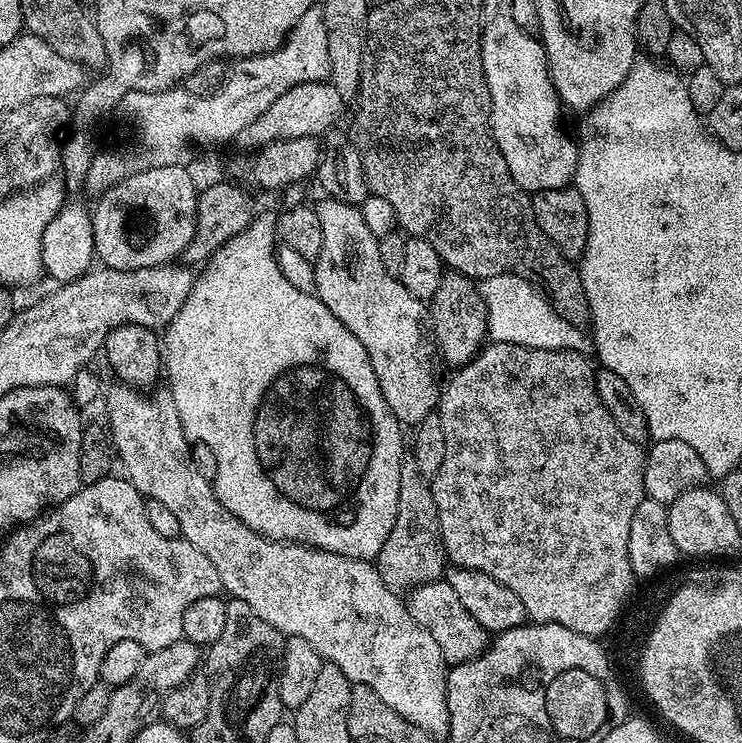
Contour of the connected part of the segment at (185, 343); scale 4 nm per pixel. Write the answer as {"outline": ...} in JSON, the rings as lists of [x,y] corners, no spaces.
{"outline":[[[264,212],[264,213],[262,213],[262,214],[261,214],[261,216],[260,216],[260,213],[259,213],[259,215],[257,215],[257,216],[256,216],[256,217],[255,217],[255,219],[253,219],[253,222],[252,222],[252,224],[251,224],[251,225],[250,225],[250,226],[249,226],[249,228],[248,228],[248,229],[246,229],[246,230],[245,230],[245,232],[243,232],[243,233],[242,233],[242,234],[238,234],[238,235],[237,235],[237,236],[235,236],[235,237],[234,237],[234,238],[232,238],[232,239],[231,239],[231,240],[230,240],[230,242],[229,242],[229,243],[228,243],[228,244],[223,244],[223,246],[222,246],[222,247],[220,247],[220,248],[219,248],[219,249],[218,249],[218,250],[217,250],[217,251],[216,251],[216,252],[215,252],[215,253],[214,253],[214,255],[213,255],[213,256],[212,256],[212,258],[211,258],[211,260],[209,260],[209,261],[207,261],[207,263],[205,263],[205,264],[204,264],[204,265],[203,265],[203,268],[202,268],[202,271],[204,271],[204,273],[202,273],[202,274],[201,274],[201,276],[200,276],[200,273],[199,273],[199,275],[197,275],[197,276],[196,276],[196,277],[195,277],[195,279],[193,279],[193,282],[192,282],[192,289],[191,289],[191,290],[190,290],[190,294],[189,294],[189,295],[188,295],[188,297],[187,297],[187,298],[186,298],[186,302],[185,302],[185,303],[184,303],[184,305],[183,305],[183,306],[182,306],[182,310],[178,310],[178,314],[177,314],[177,315],[176,315],[176,316],[175,316],[175,318],[173,318],[173,320],[172,320],[172,321],[171,321],[171,322],[170,322],[170,323],[169,323],[169,324],[168,324],[168,327],[167,327],[167,328],[165,328],[165,329],[163,329],[163,332],[162,332],[162,368],[163,368],[163,371],[164,371],[164,372],[165,372],[165,373],[166,373],[166,380],[167,380],[167,376],[168,376],[168,384],[166,384],[166,388],[167,388],[167,391],[169,391],[169,392],[171,392],[171,394],[172,394],[172,397],[173,397],[173,398],[174,398],[174,406],[175,406],[175,407],[176,407],[176,409],[177,409],[177,410],[178,410],[178,418],[179,418],[179,419],[180,419],[180,421],[181,421],[181,422],[182,422],[182,430],[183,430],[183,431],[184,431],[184,433],[185,433],[185,434],[187,434],[187,435],[188,435],[188,439],[189,439],[189,441],[191,441],[191,443],[192,443],[192,444],[193,444],[193,445],[196,445],[196,446],[199,446],[199,444],[201,444],[201,446],[202,446],[202,447],[204,447],[204,448],[205,448],[205,450],[206,450],[206,451],[208,451],[208,452],[209,452],[209,454],[210,454],[210,455],[212,455],[212,460],[213,460],[213,462],[214,462],[214,463],[216,463],[216,476],[215,476],[215,475],[213,475],[213,476],[212,476],[212,477],[211,477],[211,482],[212,482],[212,489],[213,489],[213,490],[215,490],[215,491],[216,491],[216,497],[218,497],[218,498],[219,498],[219,500],[220,500],[220,501],[221,501],[221,502],[222,502],[222,506],[226,506],[226,510],[230,510],[230,514],[234,514],[234,518],[238,518],[238,519],[239,519],[239,520],[241,520],[241,521],[242,521],[242,522],[246,522],[246,526],[250,526],[250,530],[254,530],[254,531],[255,531],[255,532],[257,532],[257,533],[258,533],[258,534],[262,534],[262,535],[263,535],[263,536],[265,536],[265,537],[266,537],[266,538],[270,538],[270,539],[271,539],[271,540],[279,540],[279,541],[281,541],[281,542],[287,542],[287,543],[289,543],[289,544],[305,544],[305,545],[306,545],[306,546],[307,546],[307,548],[321,548],[321,549],[322,549],[322,550],[326,550],[326,551],[327,551],[327,552],[333,552],[333,553],[334,553],[334,554],[342,554],[342,555],[343,555],[343,556],[345,556],[345,557],[346,557],[346,558],[354,558],[354,559],[355,559],[355,560],[371,560],[371,561],[375,561],[375,559],[376,559],[376,556],[377,556],[377,555],[378,555],[378,554],[379,554],[379,551],[380,551],[380,550],[382,550],[382,544],[383,544],[383,543],[384,543],[384,542],[386,542],[386,538],[388,538],[388,537],[389,537],[389,535],[390,535],[390,530],[391,530],[391,527],[392,527],[392,526],[394,526],[394,520],[395,520],[395,515],[396,515],[396,514],[398,514],[398,486],[399,486],[399,474],[400,474],[400,468],[401,468],[401,463],[402,463],[402,461],[403,461],[403,460],[404,460],[404,459],[405,459],[405,456],[406,456],[406,440],[403,440],[403,438],[402,438],[402,437],[400,437],[400,431],[402,431],[402,425],[401,425],[401,423],[400,423],[400,421],[399,421],[399,420],[396,420],[396,419],[395,419],[395,418],[394,418],[394,414],[393,414],[393,413],[392,413],[392,411],[391,411],[391,410],[390,410],[390,406],[386,406],[386,398],[382,398],[382,390],[381,390],[381,389],[380,389],[380,383],[379,383],[379,382],[378,382],[378,378],[377,378],[377,377],[376,377],[376,375],[375,375],[375,374],[374,374],[374,366],[370,366],[370,356],[369,356],[369,355],[368,355],[368,354],[366,354],[366,348],[365,348],[365,347],[364,347],[364,346],[362,346],[362,342],[358,342],[358,338],[354,338],[354,334],[350,334],[350,330],[346,330],[346,326],[342,326],[342,322],[338,322],[338,318],[334,318],[334,314],[330,314],[330,310],[326,310],[326,306],[325,306],[325,305],[324,305],[324,303],[322,303],[322,302],[321,302],[321,300],[320,300],[320,297],[319,297],[319,296],[317,296],[317,295],[315,295],[315,294],[313,294],[313,293],[311,293],[311,292],[303,292],[303,291],[302,291],[302,290],[297,290],[297,289],[296,289],[296,287],[295,287],[295,286],[294,286],[294,285],[293,285],[293,284],[291,284],[291,282],[289,282],[289,280],[288,280],[288,279],[286,279],[286,278],[285,278],[285,277],[284,277],[284,275],[282,275],[282,270],[278,270],[278,262],[277,262],[277,261],[276,261],[276,257],[275,257],[275,255],[273,255],[273,253],[275,253],[275,251],[276,251],[276,249],[277,249],[277,247],[278,247],[278,241],[277,241],[277,238],[276,238],[276,216],[275,216],[275,215],[273,215],[273,213],[271,213],[271,214],[270,214],[270,213],[268,213],[268,212]]]}

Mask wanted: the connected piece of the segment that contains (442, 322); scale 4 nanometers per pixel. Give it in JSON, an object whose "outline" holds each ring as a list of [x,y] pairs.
{"outline":[[[449,271],[430,301],[430,332],[436,341],[438,355],[445,365],[463,368],[485,347],[488,336],[487,310],[480,289],[467,276]]]}

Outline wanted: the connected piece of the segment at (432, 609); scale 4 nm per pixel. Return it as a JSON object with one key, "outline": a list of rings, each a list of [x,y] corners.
{"outline":[[[444,578],[418,585],[407,593],[408,612],[422,626],[422,630],[430,633],[430,638],[438,642],[438,650],[442,650],[445,661],[449,665],[461,664],[479,656],[490,643],[490,633],[470,616],[469,611],[458,600],[458,596]]]}

